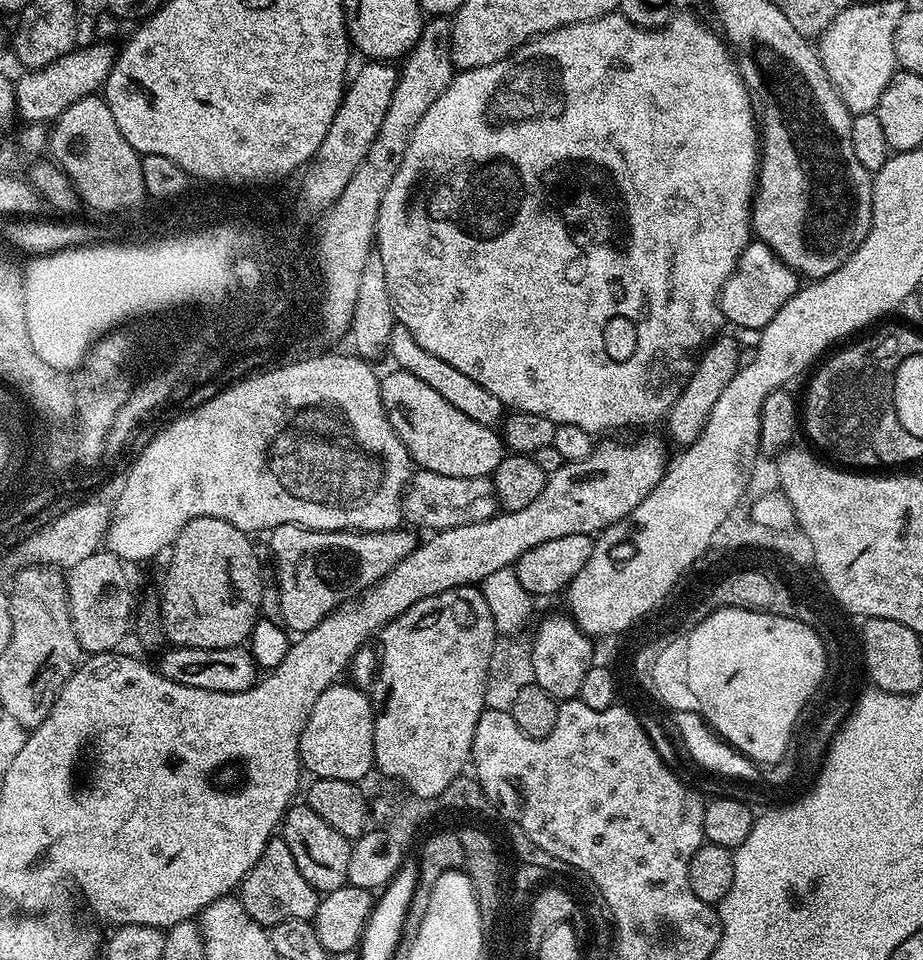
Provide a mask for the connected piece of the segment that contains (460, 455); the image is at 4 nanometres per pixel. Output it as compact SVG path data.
M391 371L383 374L379 381L382 406L390 426L412 457L413 465L450 478L491 477L506 455L501 433L495 427L474 422L474 418L466 418L466 414L450 406L438 390L426 386L422 378L414 378L409 372Z

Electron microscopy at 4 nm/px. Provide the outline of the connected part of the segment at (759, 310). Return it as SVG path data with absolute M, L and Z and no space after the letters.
M753 239L738 258L736 269L720 291L720 308L725 321L735 327L762 329L782 310L782 306L801 287L802 280L796 269L785 264L770 246Z

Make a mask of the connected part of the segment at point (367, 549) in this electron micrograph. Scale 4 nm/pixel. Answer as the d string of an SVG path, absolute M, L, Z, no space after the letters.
M296 524L271 529L272 552L276 555L276 572L280 575L278 589L283 623L293 633L303 634L331 616L342 602L367 592L408 555L410 543L407 534L402 531L315 532Z

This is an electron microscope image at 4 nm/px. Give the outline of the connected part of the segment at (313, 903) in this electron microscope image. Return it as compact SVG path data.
M273 838L245 876L238 889L238 898L254 922L271 926L291 920L315 921L322 896L314 886L310 886L310 882L306 882L306 878L302 878L302 870L298 870L298 862L294 862L290 846L286 846L283 838Z

